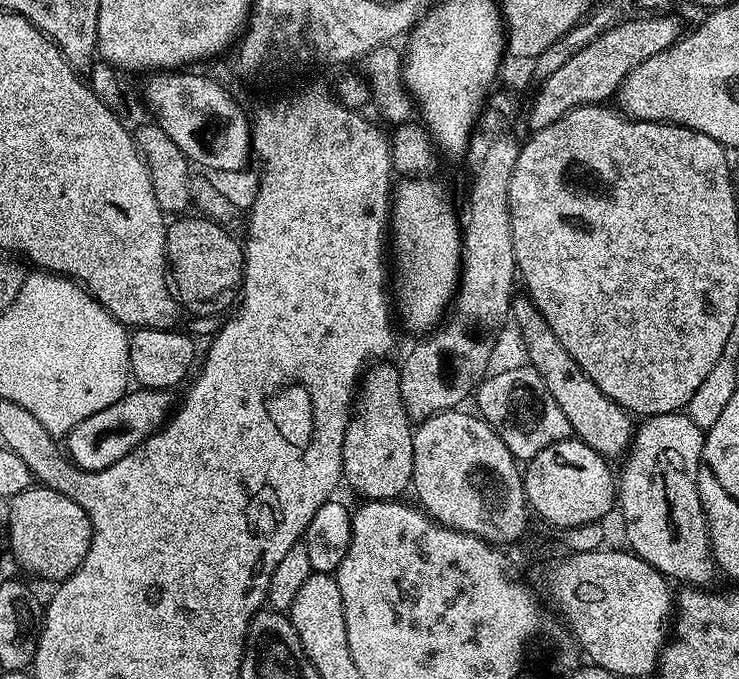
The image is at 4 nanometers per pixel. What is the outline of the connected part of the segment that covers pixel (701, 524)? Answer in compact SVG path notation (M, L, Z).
M683 411L671 412L670 414L658 414L657 416L647 417L644 424L635 429L630 445L630 451L627 453L626 461L628 464L624 468L624 473L618 476L618 513L624 519L624 536L628 539L627 547L635 552L638 558L650 562L650 566L657 568L663 576L668 577L669 581L677 582L681 580L684 586L708 586L715 576L718 576L716 559L712 557L712 540L708 536L708 519L704 516L704 507L698 494L698 470L700 469L700 455L704 445L704 432L699 428L690 417L684 416Z

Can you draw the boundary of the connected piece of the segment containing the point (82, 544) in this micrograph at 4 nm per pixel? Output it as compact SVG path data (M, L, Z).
M33 486L11 497L8 504L8 536L12 539L12 556L32 576L59 582L72 576L82 566L92 541L92 523L82 506L66 494L47 486Z

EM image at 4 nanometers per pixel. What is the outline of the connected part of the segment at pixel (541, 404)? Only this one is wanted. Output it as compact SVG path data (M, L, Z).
M531 366L523 367L493 371L480 381L474 393L475 411L499 434L502 442L506 442L517 462L532 460L542 454L546 446L554 446L554 442L562 442L573 435L570 421L562 414L558 402L554 402L554 394L550 394L546 382L542 382L542 374Z

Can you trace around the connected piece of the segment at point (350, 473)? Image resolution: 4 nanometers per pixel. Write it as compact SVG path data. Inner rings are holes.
M376 362L367 369L366 375L358 385L355 401L352 405L352 417L348 419L346 438L342 444L342 477L345 485L349 484L358 495L369 500L395 500L403 497L403 492L409 491L414 470L414 446L412 434L414 421L408 416L408 411L402 400L399 367L392 362Z

